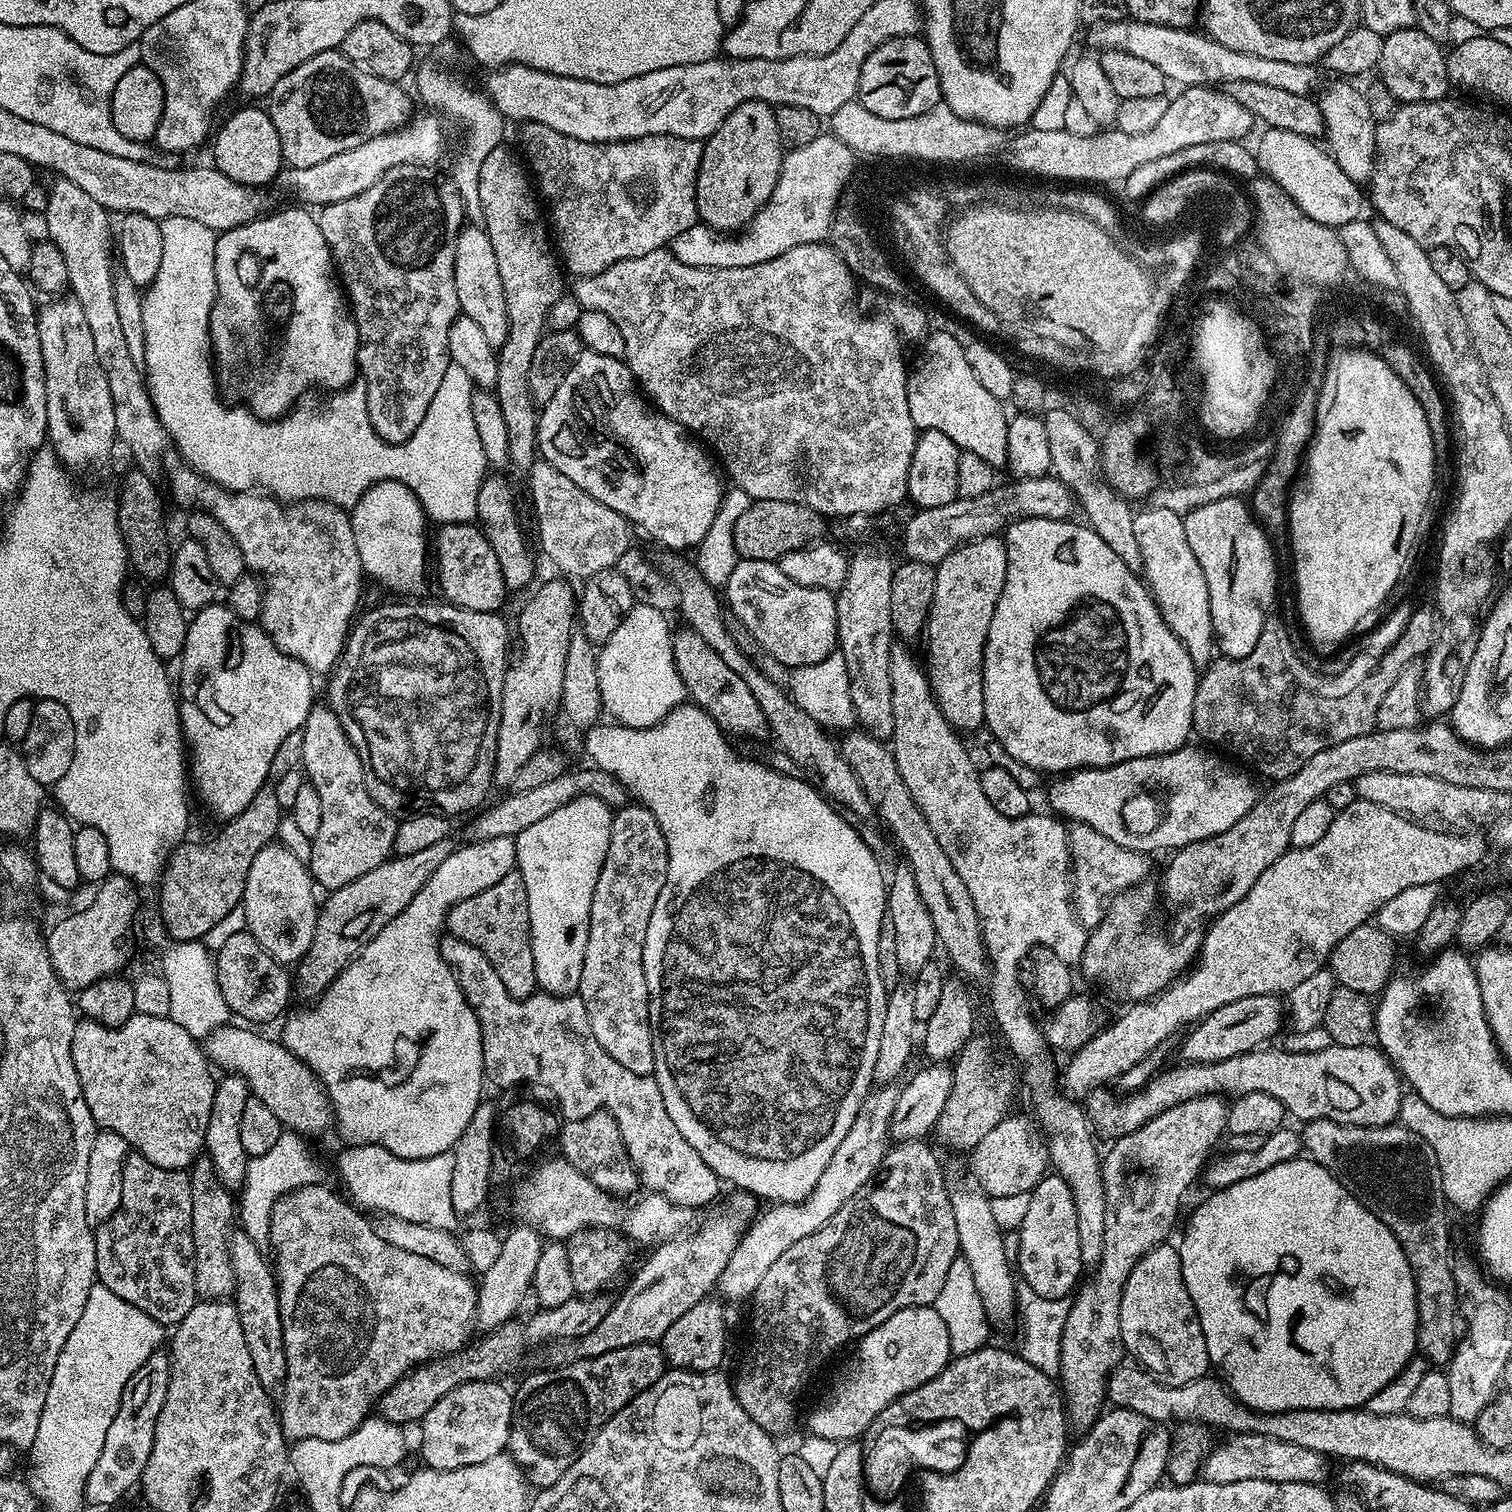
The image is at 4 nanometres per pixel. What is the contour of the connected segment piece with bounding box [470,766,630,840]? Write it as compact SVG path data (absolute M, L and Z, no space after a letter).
M595 766L587 767L580 768L577 772L565 770L562 774L558 774L558 778L553 778L551 782L546 782L534 790L512 792L505 800L498 801L493 808L485 807L479 813L481 816L472 824L471 839L485 840L503 836L515 838L522 830L526 830L526 826L534 826L534 822L542 822L542 818L554 814L554 810L566 806L571 800L576 800L580 796L597 796L599 800L610 806L623 806L629 803L628 791L621 786L616 776L610 772L602 772Z

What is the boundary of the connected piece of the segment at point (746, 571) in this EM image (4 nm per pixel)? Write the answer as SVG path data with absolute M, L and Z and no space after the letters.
M741 560L734 566L726 587L727 607L758 638L766 654L774 654L787 668L814 666L837 651L836 597L821 588L798 586L771 560Z

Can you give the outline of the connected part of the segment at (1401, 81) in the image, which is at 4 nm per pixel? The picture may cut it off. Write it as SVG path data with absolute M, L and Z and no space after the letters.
M1417 26L1403 28L1384 37L1382 58L1378 65L1378 73L1384 79L1384 88L1400 104L1421 104L1443 100L1449 95L1450 81L1448 78L1448 58L1445 49L1438 41L1428 38Z

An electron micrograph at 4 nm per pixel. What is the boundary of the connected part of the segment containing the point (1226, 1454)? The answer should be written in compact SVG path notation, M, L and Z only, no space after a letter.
M1242 1432L1227 1437L1224 1445L1213 1447L1204 1463L1203 1479L1212 1484L1230 1482L1306 1482L1325 1483L1328 1476L1329 1457L1318 1450L1306 1450L1306 1446L1293 1446L1273 1436L1263 1436L1253 1432Z

